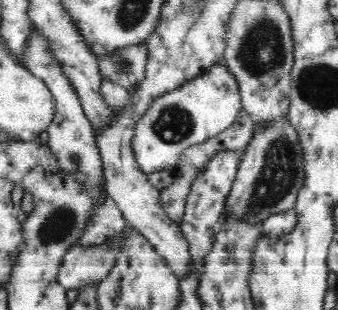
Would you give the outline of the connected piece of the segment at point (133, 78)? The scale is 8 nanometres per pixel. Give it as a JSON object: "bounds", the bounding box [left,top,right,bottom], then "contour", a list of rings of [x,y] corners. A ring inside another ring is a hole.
{"bounds":[97,42,148,91],"contour":[[[142,42],[137,45],[124,46],[114,55],[107,54],[102,58],[97,58],[97,66],[103,78],[132,91],[144,80],[147,59],[148,45]]]}

